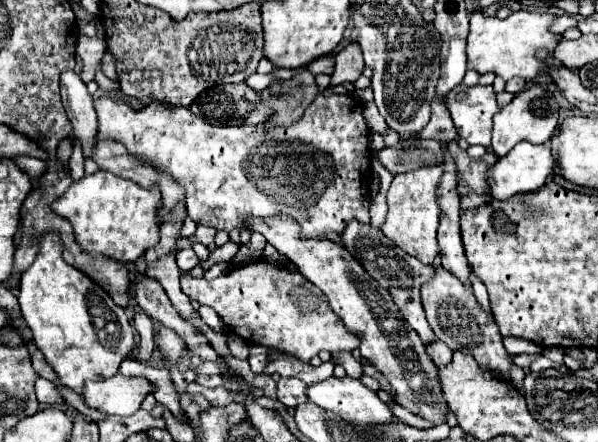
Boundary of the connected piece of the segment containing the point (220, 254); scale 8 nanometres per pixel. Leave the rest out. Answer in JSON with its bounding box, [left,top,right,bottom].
[201,242,239,270]

